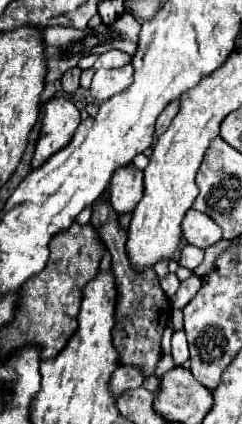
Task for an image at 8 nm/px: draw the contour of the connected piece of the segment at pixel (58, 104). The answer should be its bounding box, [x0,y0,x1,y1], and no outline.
[32,98,80,168]

